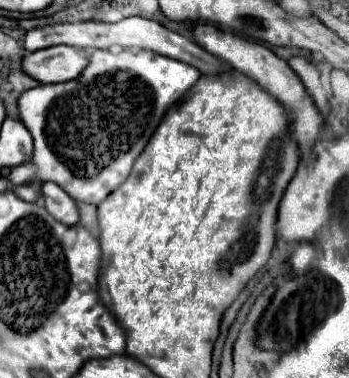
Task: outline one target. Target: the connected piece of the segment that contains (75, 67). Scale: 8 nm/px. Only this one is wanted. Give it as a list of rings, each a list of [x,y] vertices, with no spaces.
[[[52,46],[26,52],[22,60],[22,72],[42,84],[72,80],[84,70],[86,62],[86,58],[72,46]]]

